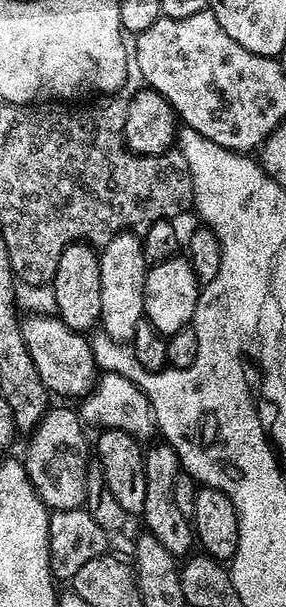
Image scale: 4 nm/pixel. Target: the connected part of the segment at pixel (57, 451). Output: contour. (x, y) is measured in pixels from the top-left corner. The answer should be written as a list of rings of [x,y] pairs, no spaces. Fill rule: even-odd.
[[[49,406],[36,430],[27,436],[28,448],[22,462],[30,485],[44,506],[52,511],[84,506],[86,473],[90,462],[90,443],[84,440],[85,424],[75,410],[68,407]]]

